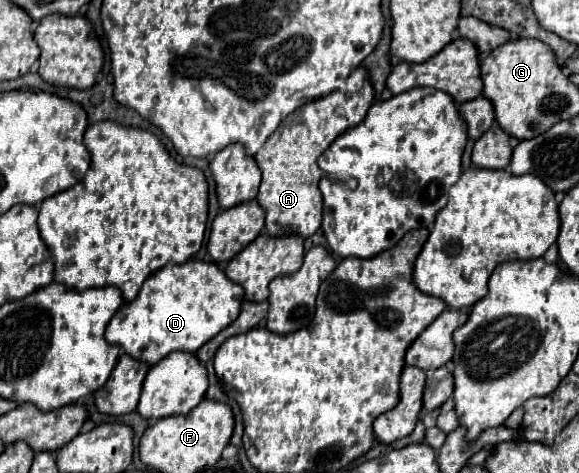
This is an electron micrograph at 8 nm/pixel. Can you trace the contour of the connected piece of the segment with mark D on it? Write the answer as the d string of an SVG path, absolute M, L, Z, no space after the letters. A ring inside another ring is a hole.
M190 259L180 265L166 265L146 279L134 301L116 311L106 327L106 341L148 365L156 365L172 351L196 353L238 317L242 299L244 289L232 283L212 261Z

